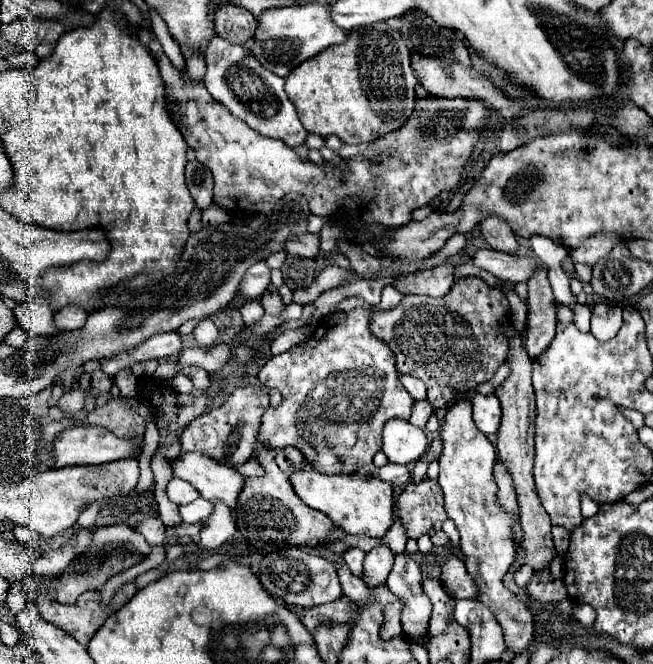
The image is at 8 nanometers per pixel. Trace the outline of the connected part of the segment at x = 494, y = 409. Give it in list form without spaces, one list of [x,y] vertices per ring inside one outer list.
[[[475,394],[471,404],[473,404],[473,420],[475,420],[477,428],[485,436],[495,434],[499,430],[499,424],[501,424],[501,404],[499,404],[499,398],[495,394],[489,394],[489,396]]]

